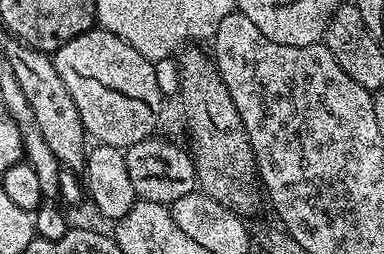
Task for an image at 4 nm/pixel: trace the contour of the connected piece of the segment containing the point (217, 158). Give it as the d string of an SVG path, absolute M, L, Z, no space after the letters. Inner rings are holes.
M202 48L183 49L179 80L182 110L186 113L186 126L190 129L189 145L200 190L240 216L255 215L261 202L264 202L264 194L260 189L254 149L244 128L244 120L240 120L240 112L236 112L236 104L222 83L213 57L207 51L205 54Z

